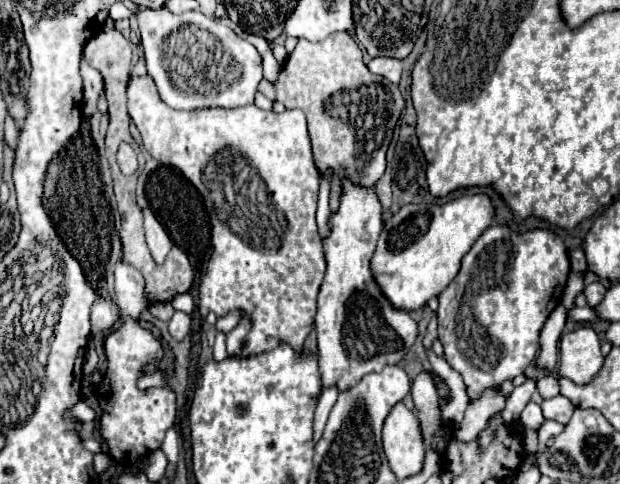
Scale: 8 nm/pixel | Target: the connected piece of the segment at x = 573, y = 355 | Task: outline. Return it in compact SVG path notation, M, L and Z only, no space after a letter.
M581 326L559 342L559 376L573 380L575 384L587 384L603 366L603 354L599 350L599 338L593 328Z

